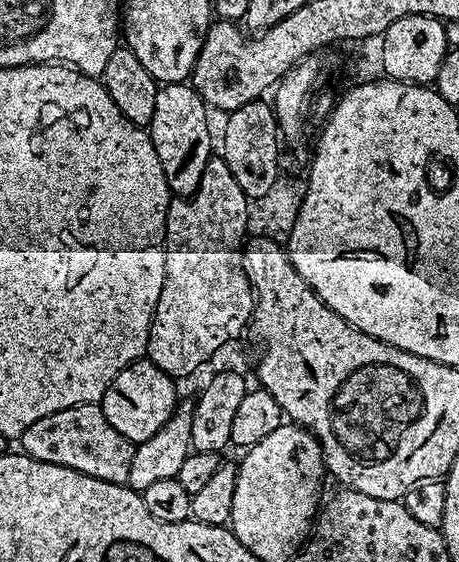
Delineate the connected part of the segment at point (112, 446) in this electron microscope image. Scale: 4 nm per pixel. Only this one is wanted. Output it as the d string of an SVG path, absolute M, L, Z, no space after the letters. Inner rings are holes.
M96 404L71 406L67 410L47 414L47 418L39 418L39 422L31 422L19 437L19 444L20 451L33 460L62 464L91 478L128 485L135 445L132 440L123 438L111 422L107 422L103 410Z

